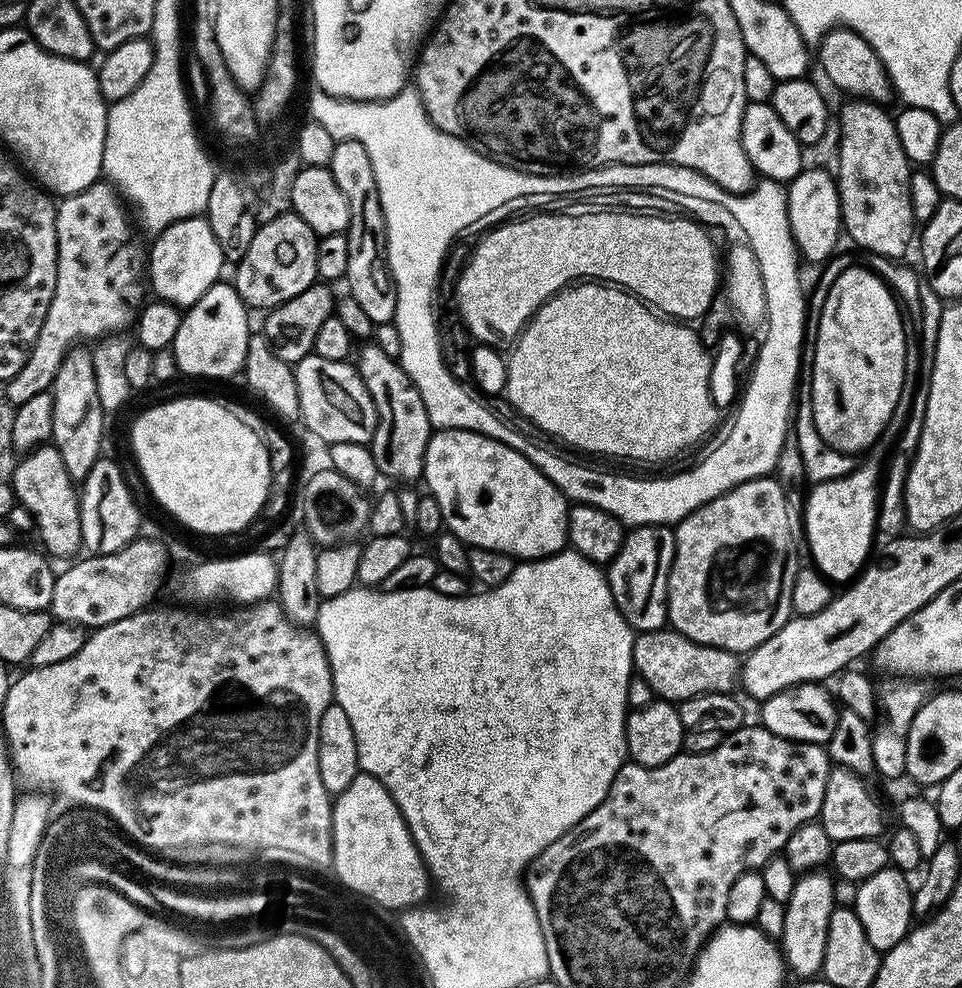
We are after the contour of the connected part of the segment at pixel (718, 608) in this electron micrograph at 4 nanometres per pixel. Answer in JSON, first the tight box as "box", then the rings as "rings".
{"box":[668,475,798,654],"rings":[[[771,475],[759,476],[757,480],[747,480],[738,486],[734,486],[729,492],[723,492],[718,498],[703,504],[698,510],[694,510],[683,520],[675,525],[676,553],[672,569],[668,575],[668,624],[675,631],[682,633],[699,644],[721,648],[727,652],[747,654],[752,652],[766,638],[770,638],[793,615],[792,611],[792,583],[796,577],[798,561],[796,561],[796,544],[792,541],[792,520],[788,506],[788,493],[779,479]]]}

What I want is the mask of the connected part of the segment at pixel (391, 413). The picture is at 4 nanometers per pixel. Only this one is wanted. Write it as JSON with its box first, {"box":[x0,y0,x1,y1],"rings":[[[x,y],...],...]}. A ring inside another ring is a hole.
{"box":[354,342,434,482],"rings":[[[374,342],[363,345],[364,348],[354,360],[354,367],[359,372],[376,411],[376,429],[371,442],[377,473],[381,477],[389,476],[400,482],[419,481],[424,475],[424,455],[434,431],[430,418],[426,414],[426,402],[418,394],[418,386],[406,374],[397,357],[382,351],[382,346]]]}

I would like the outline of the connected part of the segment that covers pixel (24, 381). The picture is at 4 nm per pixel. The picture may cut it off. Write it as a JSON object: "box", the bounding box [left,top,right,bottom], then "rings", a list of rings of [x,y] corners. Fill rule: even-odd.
{"box":[3,182,146,406],"rings":[[[108,182],[91,184],[86,190],[63,197],[56,204],[58,274],[54,298],[50,298],[50,310],[46,310],[42,330],[38,330],[38,342],[34,342],[34,350],[28,356],[26,366],[22,366],[14,379],[3,385],[3,395],[13,406],[26,402],[26,398],[34,398],[34,394],[49,391],[53,378],[58,374],[58,366],[62,366],[71,348],[88,342],[84,340],[99,342],[105,336],[127,333],[135,325],[146,300],[146,244],[132,233],[124,208],[126,209],[125,201]]]}

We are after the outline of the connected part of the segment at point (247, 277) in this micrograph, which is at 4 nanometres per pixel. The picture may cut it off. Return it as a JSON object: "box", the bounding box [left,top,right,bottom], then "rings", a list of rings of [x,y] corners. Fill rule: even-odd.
{"box":[234,211,317,310],"rings":[[[294,211],[283,212],[280,216],[265,219],[257,227],[250,250],[235,265],[234,287],[249,309],[271,310],[282,302],[302,294],[310,285],[317,283],[316,242],[317,235],[298,218]]]}

